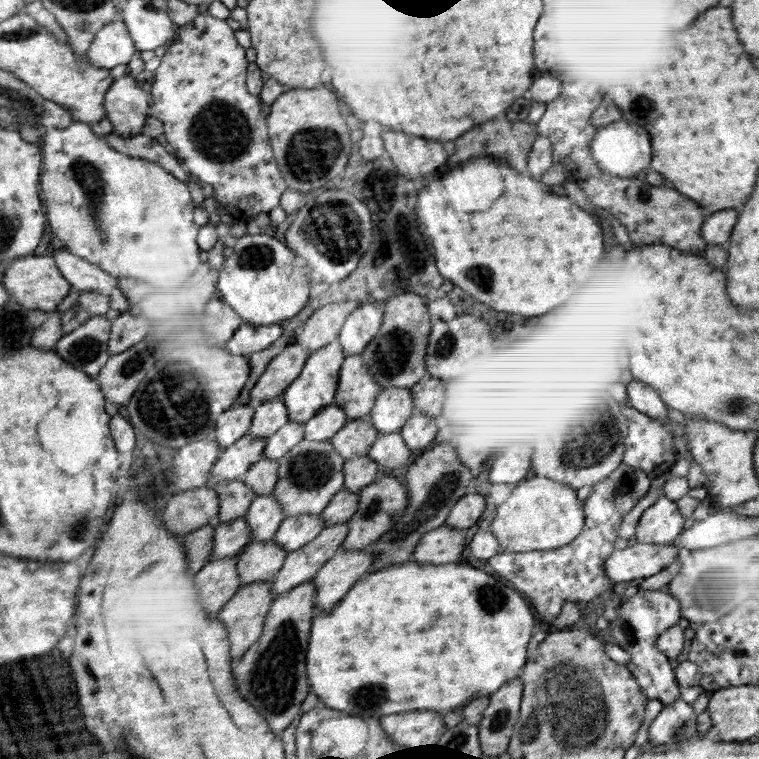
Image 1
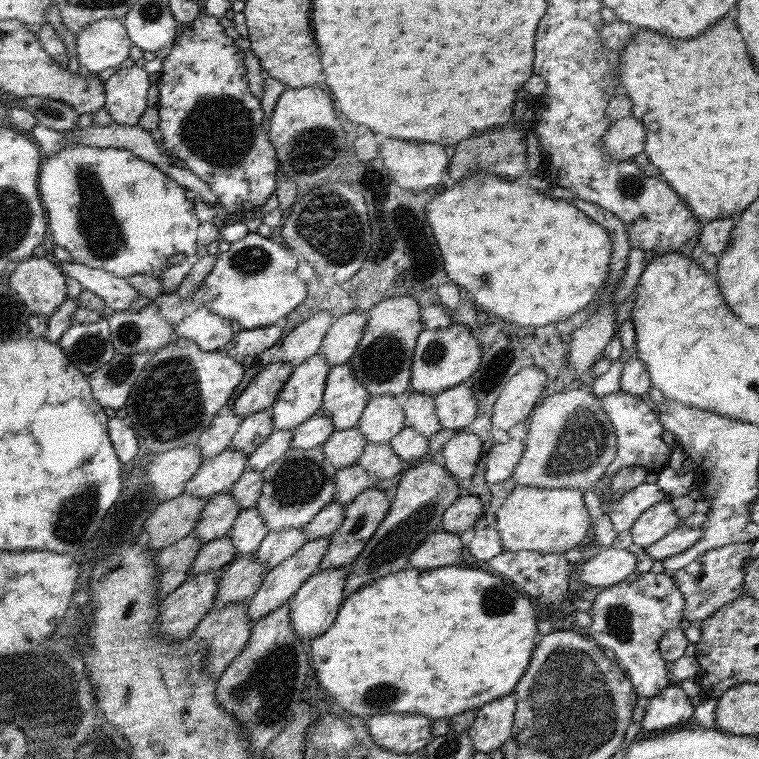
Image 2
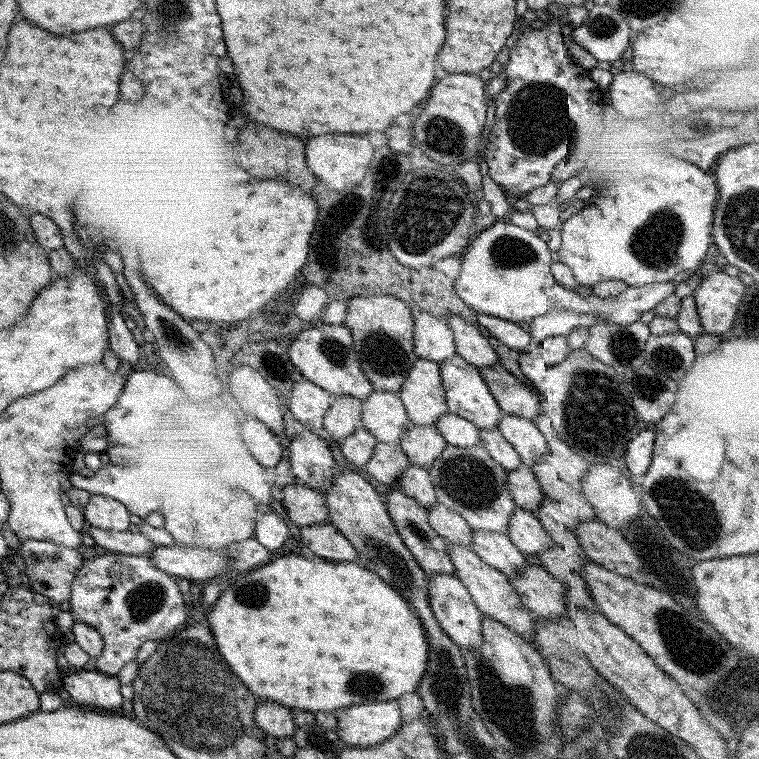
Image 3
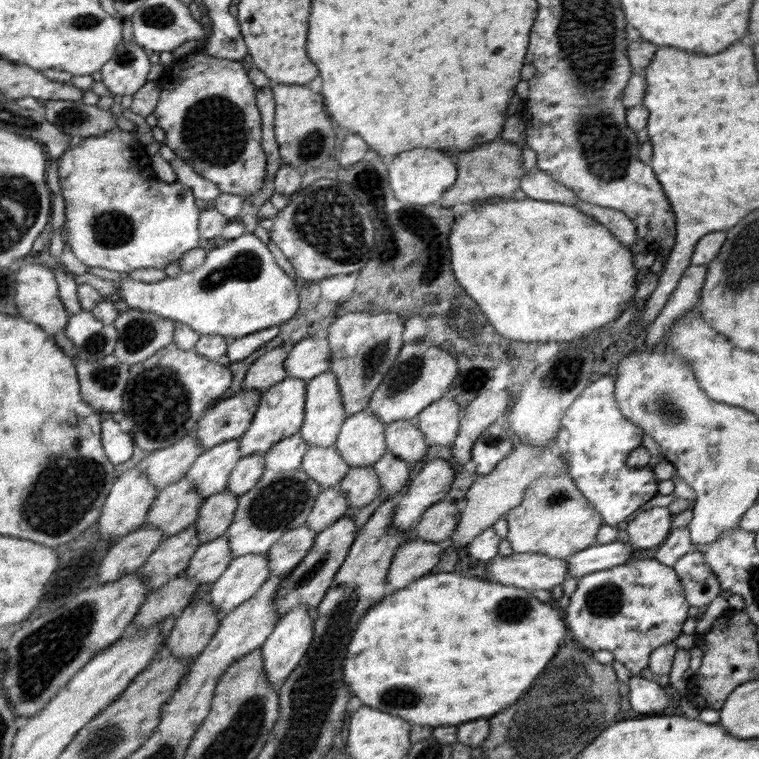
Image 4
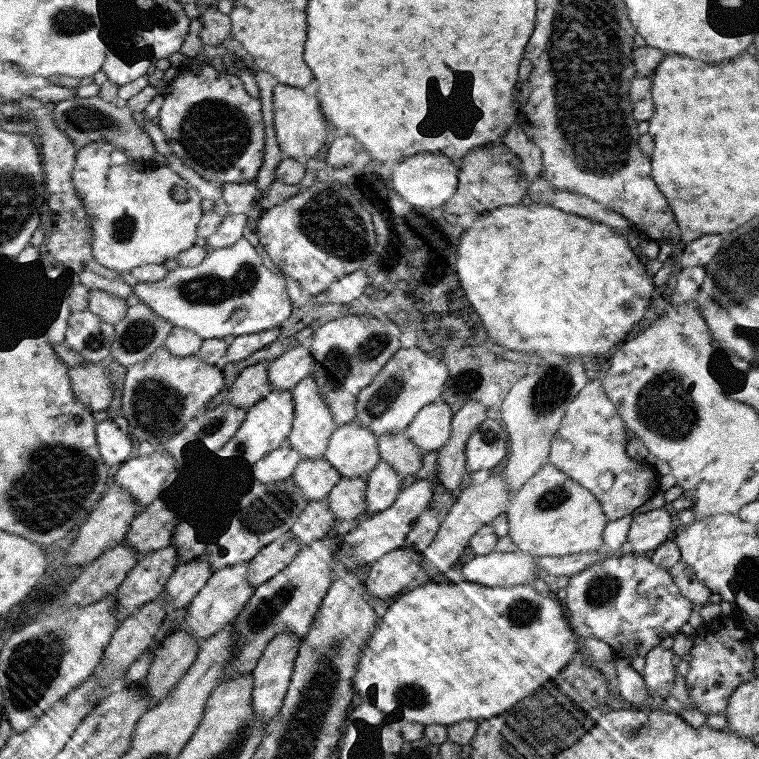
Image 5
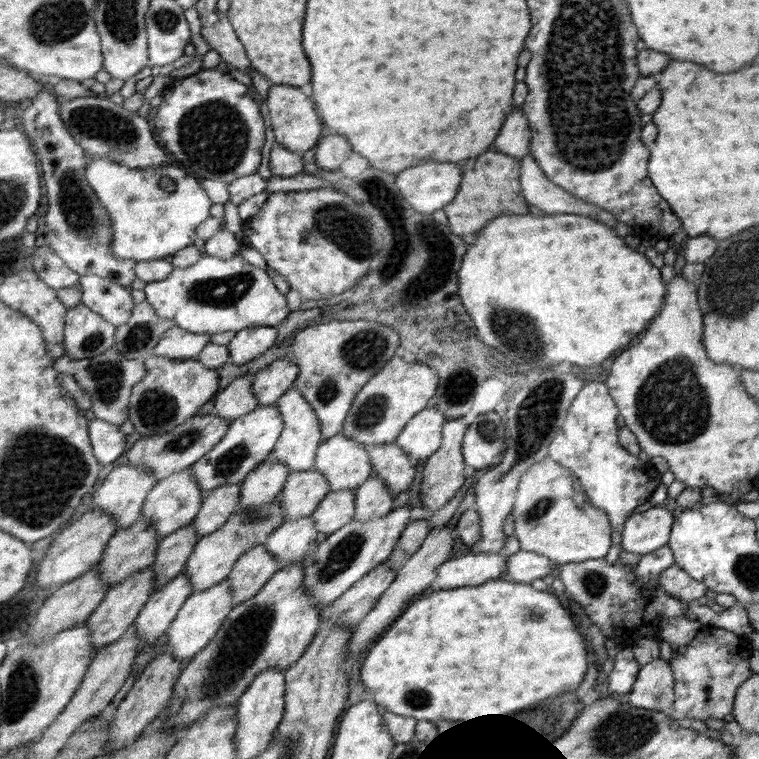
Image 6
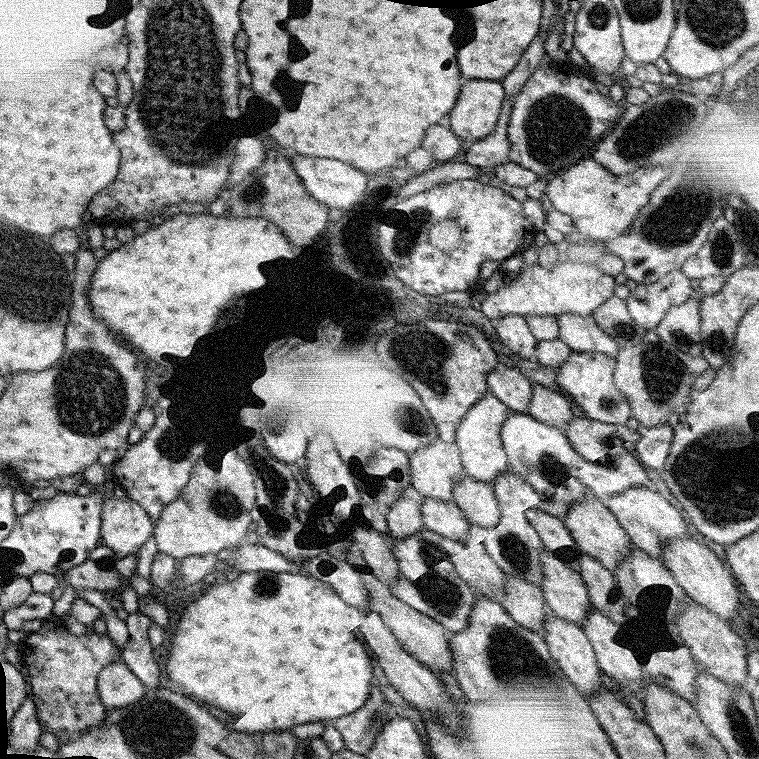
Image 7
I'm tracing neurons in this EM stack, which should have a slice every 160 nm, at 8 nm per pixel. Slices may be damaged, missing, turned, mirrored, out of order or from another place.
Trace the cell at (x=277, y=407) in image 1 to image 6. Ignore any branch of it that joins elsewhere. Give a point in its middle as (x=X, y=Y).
(x=174, y=502)

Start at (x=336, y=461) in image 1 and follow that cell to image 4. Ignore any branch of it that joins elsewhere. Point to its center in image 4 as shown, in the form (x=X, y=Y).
(x=283, y=500)

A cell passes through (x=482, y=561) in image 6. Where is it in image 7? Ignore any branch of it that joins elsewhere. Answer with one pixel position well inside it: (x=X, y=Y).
(x=341, y=577)

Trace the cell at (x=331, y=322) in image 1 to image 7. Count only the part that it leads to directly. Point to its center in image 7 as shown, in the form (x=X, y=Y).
(x=548, y=408)

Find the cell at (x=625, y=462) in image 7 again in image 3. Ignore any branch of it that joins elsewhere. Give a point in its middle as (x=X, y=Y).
(x=505, y=389)

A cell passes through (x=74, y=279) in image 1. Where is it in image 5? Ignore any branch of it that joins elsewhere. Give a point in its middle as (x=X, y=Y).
(x=231, y=294)

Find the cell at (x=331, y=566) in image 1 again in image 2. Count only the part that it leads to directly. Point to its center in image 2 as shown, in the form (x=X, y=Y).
(x=316, y=607)

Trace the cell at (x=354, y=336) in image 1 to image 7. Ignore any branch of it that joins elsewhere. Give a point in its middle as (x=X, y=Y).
(x=506, y=386)

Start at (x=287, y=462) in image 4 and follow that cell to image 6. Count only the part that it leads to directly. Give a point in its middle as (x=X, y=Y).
(x=264, y=484)

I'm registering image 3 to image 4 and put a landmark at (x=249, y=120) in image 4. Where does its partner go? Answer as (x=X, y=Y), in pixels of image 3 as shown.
(x=508, y=109)

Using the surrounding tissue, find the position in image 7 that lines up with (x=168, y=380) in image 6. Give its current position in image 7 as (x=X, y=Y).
(x=598, y=374)

